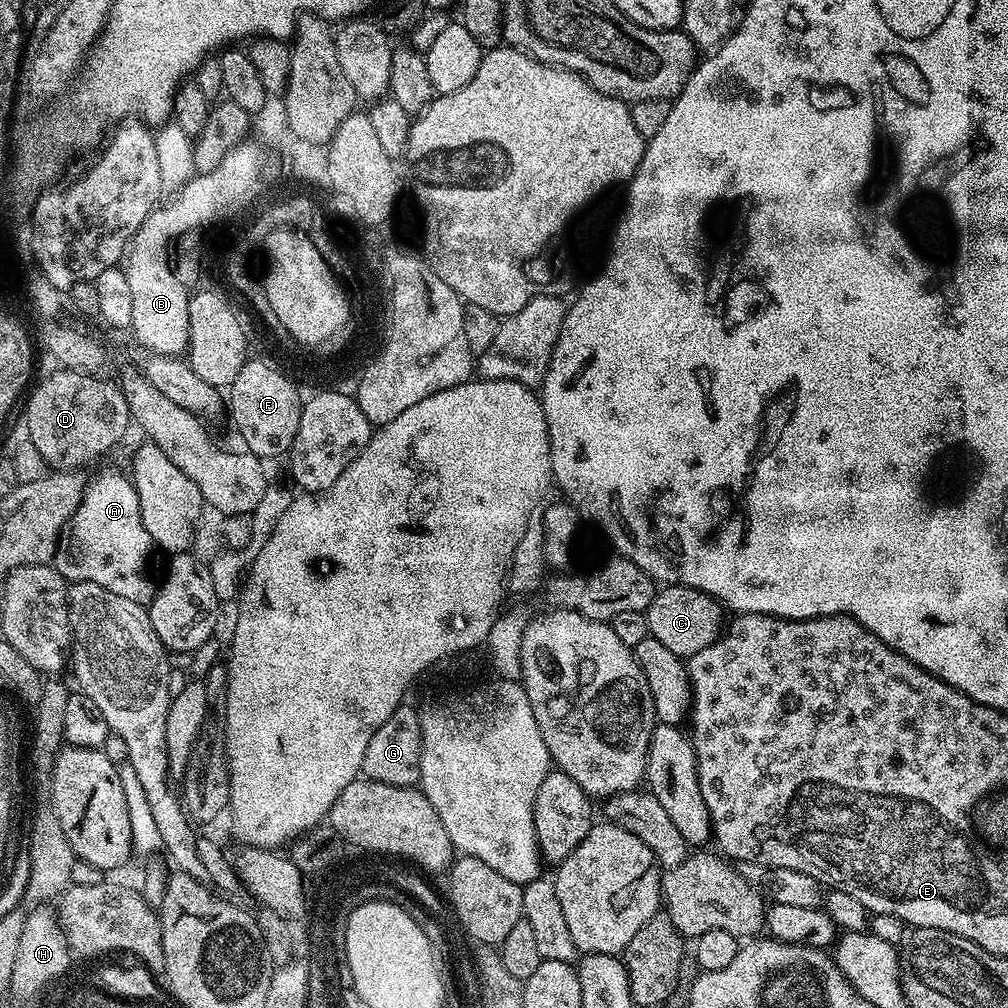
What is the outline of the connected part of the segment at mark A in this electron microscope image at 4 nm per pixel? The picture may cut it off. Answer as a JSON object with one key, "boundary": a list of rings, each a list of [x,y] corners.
{"boundary":[[[104,472],[96,481],[89,483],[80,497],[80,504],[72,513],[70,533],[72,532],[72,572],[76,580],[89,580],[98,586],[106,586],[110,594],[130,598],[130,602],[142,605],[152,603],[154,580],[148,577],[148,555],[154,552],[150,534],[142,526],[142,514],[138,506],[138,494],[131,479],[120,472]]]}

